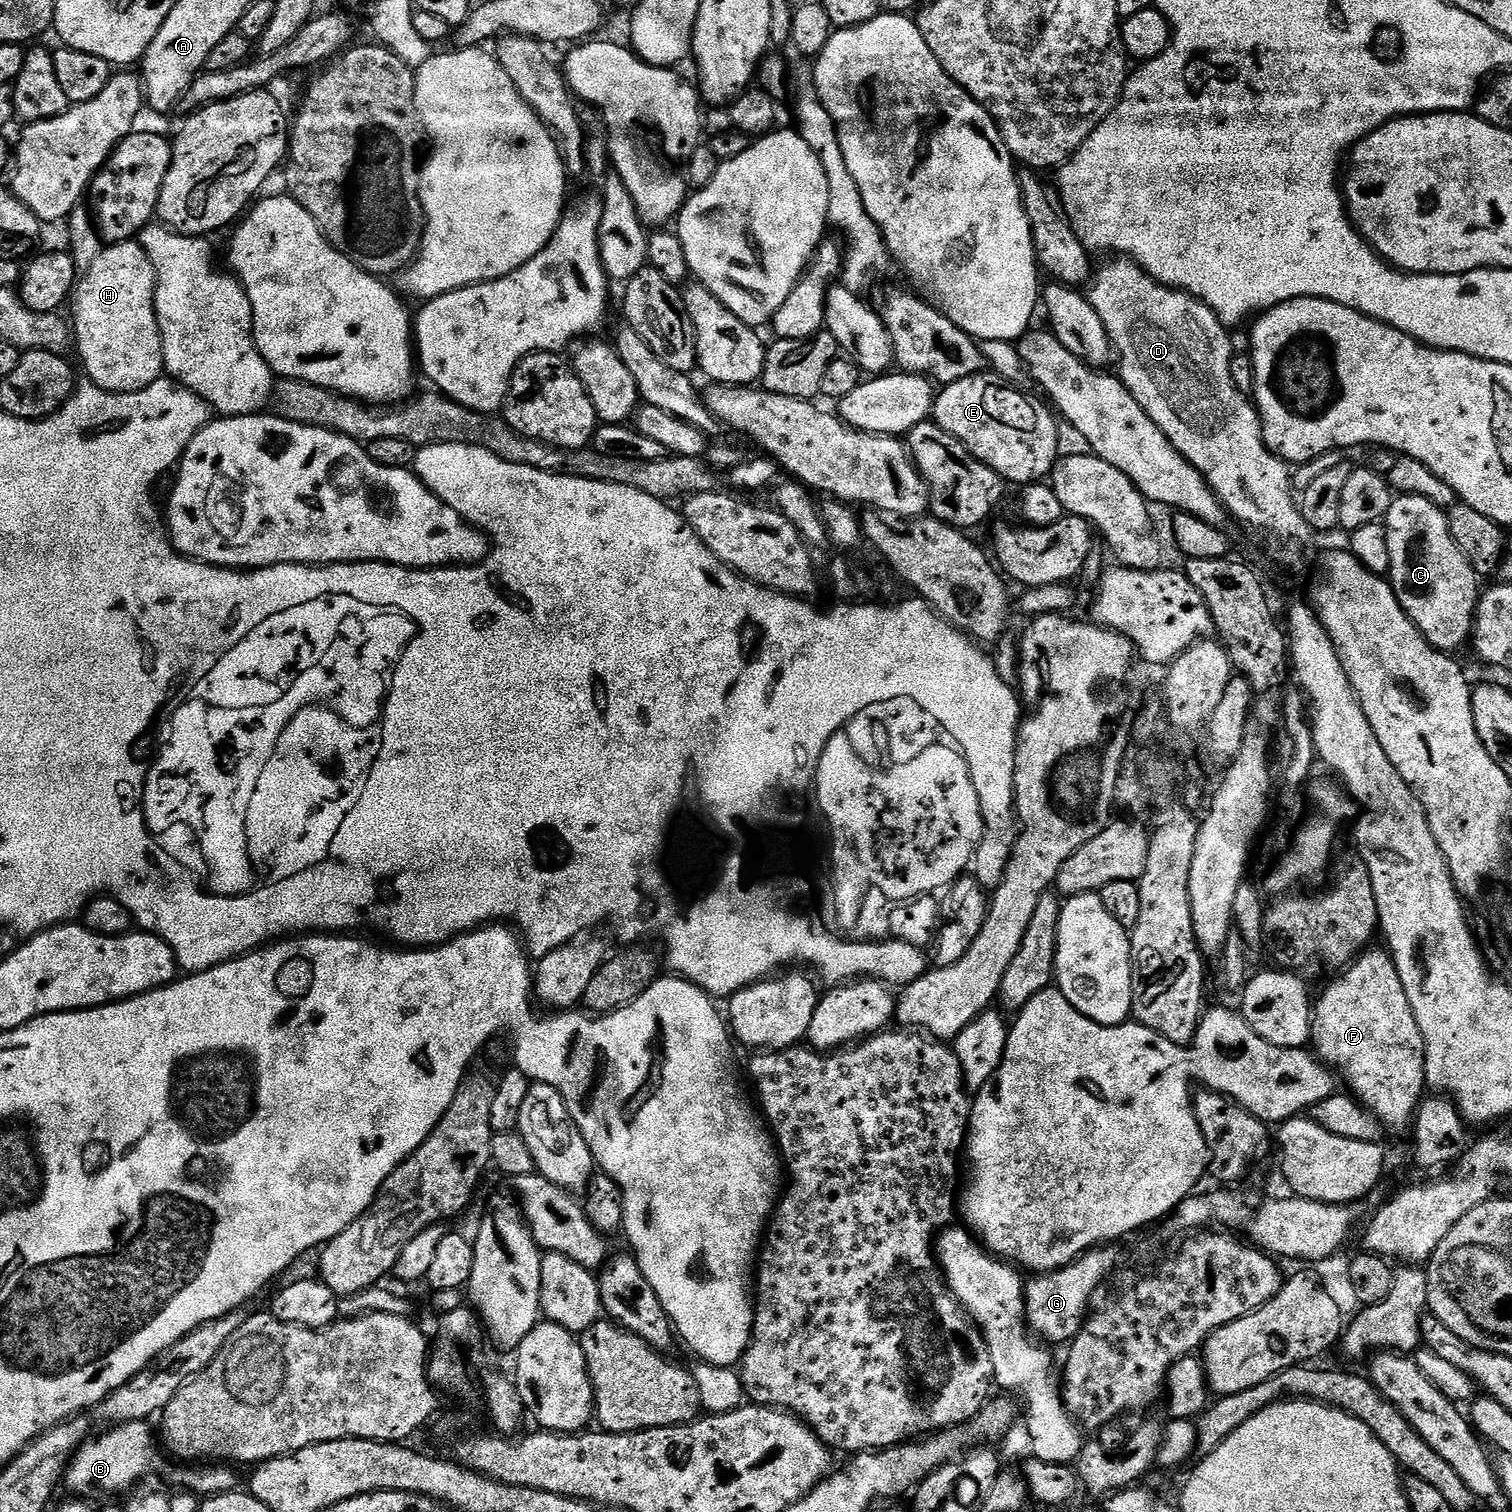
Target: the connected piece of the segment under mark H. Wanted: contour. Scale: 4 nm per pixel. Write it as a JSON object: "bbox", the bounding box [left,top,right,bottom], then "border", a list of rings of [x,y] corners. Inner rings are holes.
{"bbox":[72,241,164,393],"border":[[[139,241],[105,247],[79,279],[73,295],[72,329],[87,379],[112,393],[136,393],[164,374],[156,303],[156,275]]]}

